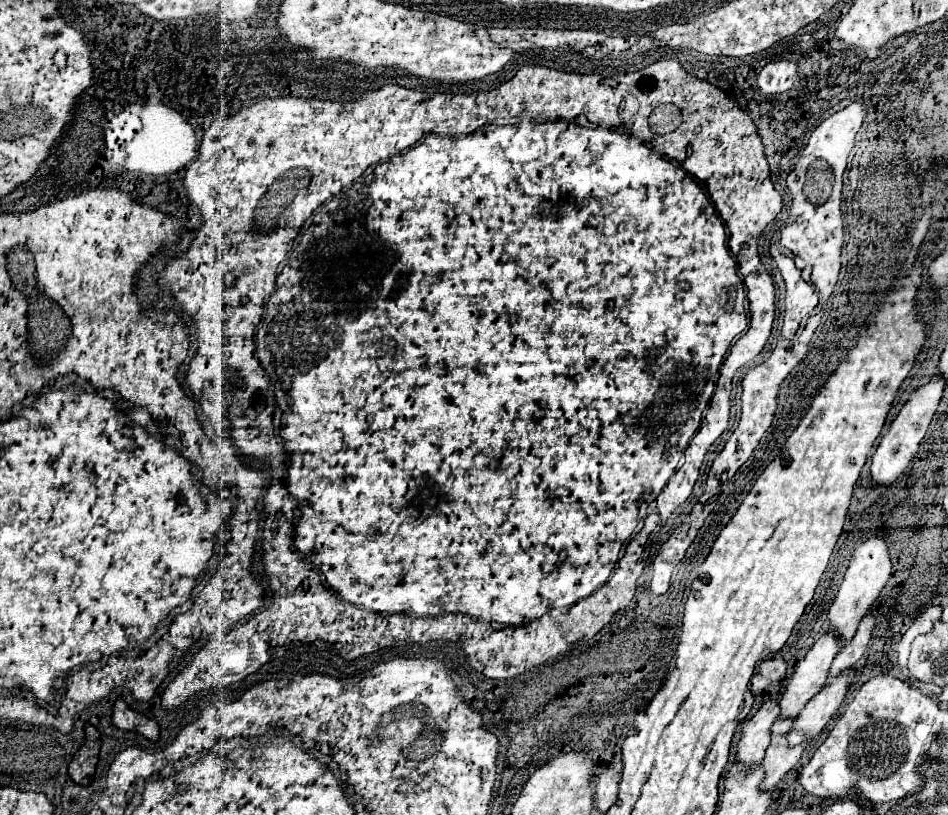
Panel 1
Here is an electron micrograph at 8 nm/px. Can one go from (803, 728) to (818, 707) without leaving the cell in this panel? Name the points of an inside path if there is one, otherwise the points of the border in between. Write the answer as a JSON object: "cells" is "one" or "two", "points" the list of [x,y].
{"cells":"one","points":[[810,718]]}

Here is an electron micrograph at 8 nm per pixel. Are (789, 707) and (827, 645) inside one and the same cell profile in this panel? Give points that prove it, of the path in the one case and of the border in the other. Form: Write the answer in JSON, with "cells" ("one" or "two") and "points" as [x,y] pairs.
{"cells":"one","points":[[806,679]]}

